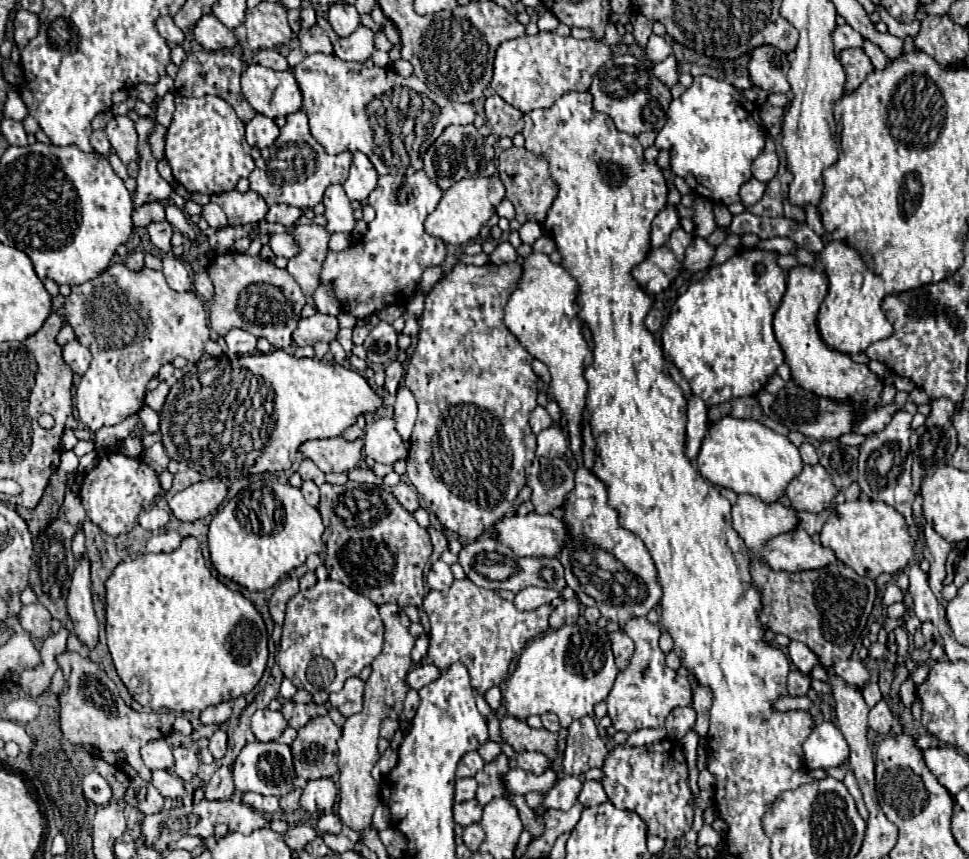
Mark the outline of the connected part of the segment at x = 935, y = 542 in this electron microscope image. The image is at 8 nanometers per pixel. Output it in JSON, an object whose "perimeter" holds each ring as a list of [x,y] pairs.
{"perimeter":[[[927,522],[923,530],[923,556],[931,562],[929,570],[929,586],[933,588],[935,596],[941,598],[941,588],[943,588],[943,578],[945,578],[945,560],[947,554],[951,552],[951,544],[943,540],[933,526]]]}

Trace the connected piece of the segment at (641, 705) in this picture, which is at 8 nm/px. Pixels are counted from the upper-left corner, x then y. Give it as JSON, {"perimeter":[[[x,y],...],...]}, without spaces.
{"perimeter":[[[631,618],[623,626],[623,632],[633,638],[635,654],[629,668],[617,676],[615,686],[607,696],[613,728],[629,734],[641,728],[663,728],[665,716],[673,708],[691,706],[691,684],[687,678],[677,676],[675,670],[665,666],[665,654],[659,647],[661,630],[657,624],[651,624],[647,618]]]}

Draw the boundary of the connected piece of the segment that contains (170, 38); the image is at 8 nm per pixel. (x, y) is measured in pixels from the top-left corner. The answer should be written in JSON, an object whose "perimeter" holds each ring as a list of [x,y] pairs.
{"perimeter":[[[161,16],[161,18],[157,18],[157,30],[159,30],[159,34],[161,34],[169,44],[183,44],[183,40],[185,40],[183,30],[173,24],[173,18],[171,18],[171,16]]]}

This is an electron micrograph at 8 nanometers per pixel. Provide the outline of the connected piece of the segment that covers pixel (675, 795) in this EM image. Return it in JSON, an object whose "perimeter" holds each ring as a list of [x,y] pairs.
{"perimeter":[[[665,738],[661,742],[629,748],[617,746],[611,750],[609,760],[603,764],[603,788],[609,800],[617,808],[635,810],[645,822],[647,832],[653,836],[665,838],[679,838],[683,836],[693,824],[693,794],[689,790],[689,774],[685,754],[677,740]]]}

